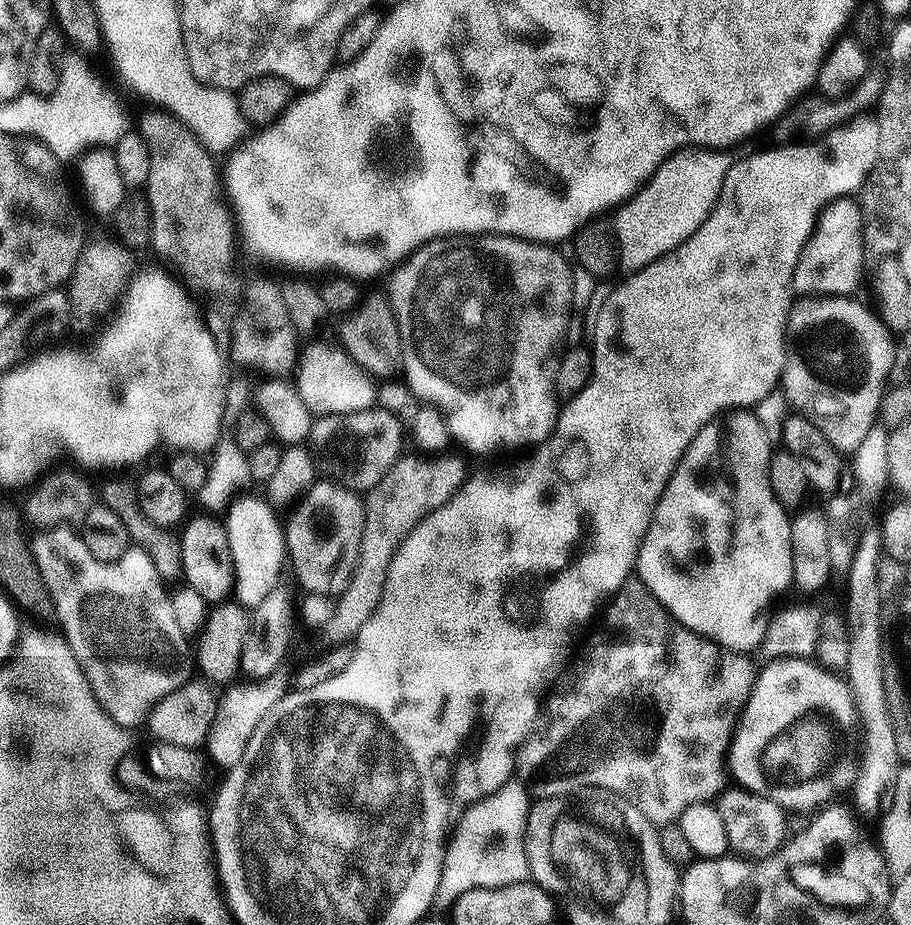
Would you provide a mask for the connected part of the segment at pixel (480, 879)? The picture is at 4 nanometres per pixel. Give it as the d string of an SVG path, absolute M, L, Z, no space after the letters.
M509 782L462 813L444 850L444 865L436 890L439 903L448 908L455 900L463 901L466 890L471 888L501 888L529 879L524 849L529 807L527 788L519 782Z

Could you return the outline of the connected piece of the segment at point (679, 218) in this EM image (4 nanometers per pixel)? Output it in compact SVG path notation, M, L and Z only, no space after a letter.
M681 148L666 158L662 166L629 200L615 209L616 245L620 251L619 267L631 274L650 266L670 250L682 246L708 215L720 197L722 182L734 160L727 151L711 148Z

